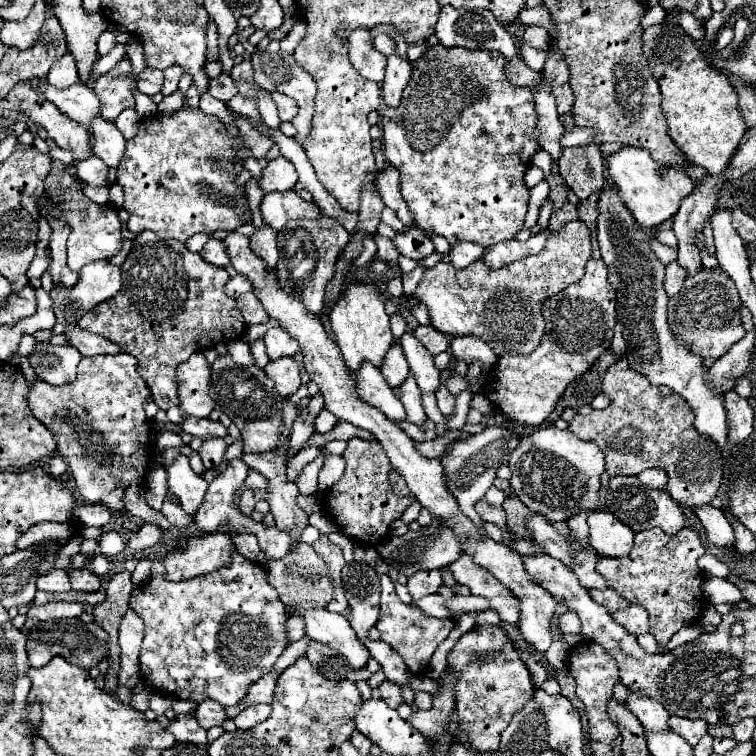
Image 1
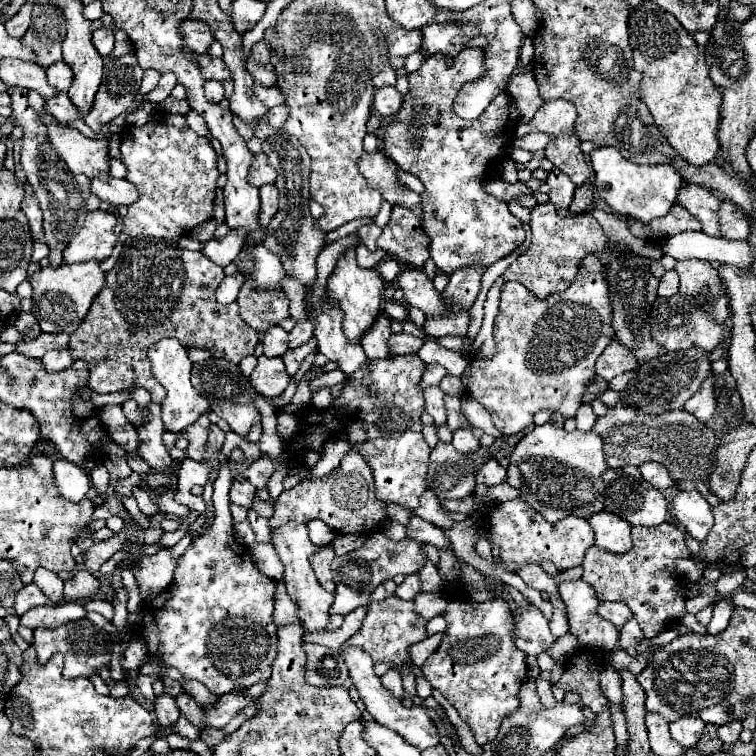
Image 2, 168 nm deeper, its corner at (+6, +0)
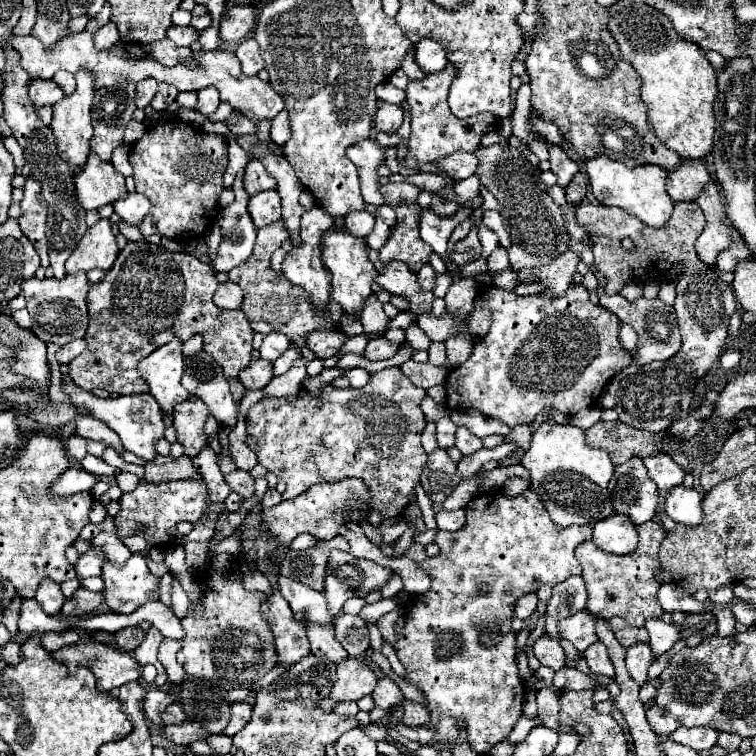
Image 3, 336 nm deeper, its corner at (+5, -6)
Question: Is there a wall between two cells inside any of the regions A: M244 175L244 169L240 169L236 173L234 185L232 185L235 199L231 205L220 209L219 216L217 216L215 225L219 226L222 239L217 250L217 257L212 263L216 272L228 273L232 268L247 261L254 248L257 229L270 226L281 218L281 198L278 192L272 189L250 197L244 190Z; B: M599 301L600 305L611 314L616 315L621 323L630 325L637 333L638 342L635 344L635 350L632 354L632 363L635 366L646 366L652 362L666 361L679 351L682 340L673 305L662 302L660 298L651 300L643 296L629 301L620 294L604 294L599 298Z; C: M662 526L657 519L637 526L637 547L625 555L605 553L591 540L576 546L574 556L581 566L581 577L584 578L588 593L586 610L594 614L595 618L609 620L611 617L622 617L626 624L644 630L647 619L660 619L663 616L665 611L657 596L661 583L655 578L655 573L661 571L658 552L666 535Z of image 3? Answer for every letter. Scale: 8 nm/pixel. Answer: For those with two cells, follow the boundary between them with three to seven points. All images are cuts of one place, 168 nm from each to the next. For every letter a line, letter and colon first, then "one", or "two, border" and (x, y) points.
A: two, border (250, 197), (247, 203), (247, 213), (256, 229)
B: one
C: one

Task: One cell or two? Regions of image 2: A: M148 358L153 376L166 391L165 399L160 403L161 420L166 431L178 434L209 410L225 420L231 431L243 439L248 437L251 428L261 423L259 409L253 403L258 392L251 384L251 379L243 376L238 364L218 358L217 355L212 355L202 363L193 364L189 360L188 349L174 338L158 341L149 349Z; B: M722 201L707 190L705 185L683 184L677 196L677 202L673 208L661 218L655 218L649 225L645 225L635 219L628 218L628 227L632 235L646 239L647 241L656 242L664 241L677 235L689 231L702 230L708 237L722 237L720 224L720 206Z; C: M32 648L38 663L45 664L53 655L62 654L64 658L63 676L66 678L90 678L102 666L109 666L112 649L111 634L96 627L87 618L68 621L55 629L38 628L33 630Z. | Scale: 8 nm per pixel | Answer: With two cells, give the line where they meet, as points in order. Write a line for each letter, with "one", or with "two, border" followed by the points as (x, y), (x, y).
A: two, border (194, 364), (190, 370), (190, 383), (209, 401), (210, 409)
B: two, border (677, 202), (695, 219), (702, 229)
C: one

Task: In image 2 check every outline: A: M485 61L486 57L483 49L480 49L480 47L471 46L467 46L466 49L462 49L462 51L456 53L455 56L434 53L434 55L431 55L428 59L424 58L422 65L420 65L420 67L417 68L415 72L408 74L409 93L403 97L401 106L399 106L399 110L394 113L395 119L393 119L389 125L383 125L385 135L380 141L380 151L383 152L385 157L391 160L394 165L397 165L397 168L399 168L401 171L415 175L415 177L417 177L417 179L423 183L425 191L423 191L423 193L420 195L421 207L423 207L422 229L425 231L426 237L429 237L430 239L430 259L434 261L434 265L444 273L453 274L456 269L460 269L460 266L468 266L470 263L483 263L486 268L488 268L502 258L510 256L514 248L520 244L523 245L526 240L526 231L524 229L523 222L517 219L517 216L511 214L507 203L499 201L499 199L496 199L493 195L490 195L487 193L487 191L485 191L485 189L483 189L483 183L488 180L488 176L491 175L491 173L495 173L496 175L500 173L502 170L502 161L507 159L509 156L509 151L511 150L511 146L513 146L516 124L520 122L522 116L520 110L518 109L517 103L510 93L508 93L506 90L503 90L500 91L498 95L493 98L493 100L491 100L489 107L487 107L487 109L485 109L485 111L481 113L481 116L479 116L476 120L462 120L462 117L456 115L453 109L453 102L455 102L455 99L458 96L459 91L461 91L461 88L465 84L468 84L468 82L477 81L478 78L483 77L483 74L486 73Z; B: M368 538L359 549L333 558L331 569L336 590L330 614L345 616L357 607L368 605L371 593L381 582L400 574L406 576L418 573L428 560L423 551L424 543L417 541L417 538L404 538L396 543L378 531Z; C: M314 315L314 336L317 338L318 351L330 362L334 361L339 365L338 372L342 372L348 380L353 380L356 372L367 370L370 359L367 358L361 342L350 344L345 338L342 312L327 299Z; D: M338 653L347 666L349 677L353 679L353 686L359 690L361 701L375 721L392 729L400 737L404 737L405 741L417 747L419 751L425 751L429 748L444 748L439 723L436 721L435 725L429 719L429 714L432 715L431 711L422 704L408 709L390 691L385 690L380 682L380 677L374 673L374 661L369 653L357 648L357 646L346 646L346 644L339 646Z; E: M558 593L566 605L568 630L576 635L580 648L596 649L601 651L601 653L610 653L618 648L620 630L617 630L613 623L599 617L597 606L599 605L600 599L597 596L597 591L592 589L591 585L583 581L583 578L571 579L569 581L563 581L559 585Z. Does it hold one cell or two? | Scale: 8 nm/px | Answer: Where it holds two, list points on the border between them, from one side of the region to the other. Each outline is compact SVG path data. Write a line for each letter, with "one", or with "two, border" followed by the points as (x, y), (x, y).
A: one
B: one
C: one
D: one
E: one

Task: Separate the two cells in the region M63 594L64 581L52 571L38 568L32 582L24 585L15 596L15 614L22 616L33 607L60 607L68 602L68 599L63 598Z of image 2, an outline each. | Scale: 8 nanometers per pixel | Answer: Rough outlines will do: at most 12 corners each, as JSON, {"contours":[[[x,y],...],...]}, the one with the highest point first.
{"contours":[[[48,569],[35,570],[33,584],[46,597],[63,598],[64,581]],[[33,582],[15,596],[15,614],[40,606],[60,607],[68,599],[51,600]]]}

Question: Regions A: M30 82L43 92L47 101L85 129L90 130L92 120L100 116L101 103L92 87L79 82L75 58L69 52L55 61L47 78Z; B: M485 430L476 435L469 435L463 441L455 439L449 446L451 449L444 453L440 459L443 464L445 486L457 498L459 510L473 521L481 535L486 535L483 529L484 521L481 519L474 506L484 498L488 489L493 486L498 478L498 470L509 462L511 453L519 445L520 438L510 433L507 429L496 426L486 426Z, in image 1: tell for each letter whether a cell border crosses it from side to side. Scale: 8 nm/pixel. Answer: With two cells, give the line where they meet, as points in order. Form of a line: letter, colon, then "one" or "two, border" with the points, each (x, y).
A: two, border (44, 79), (60, 89), (78, 82)
B: one

